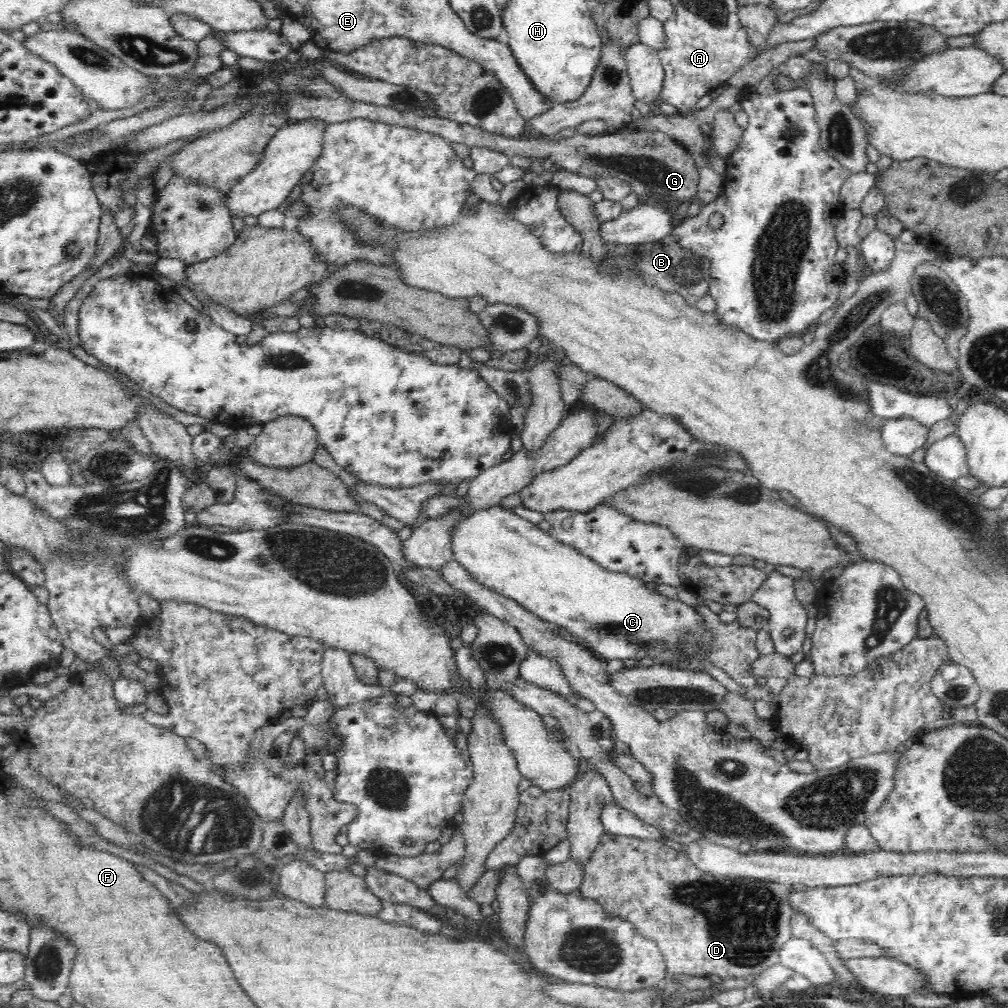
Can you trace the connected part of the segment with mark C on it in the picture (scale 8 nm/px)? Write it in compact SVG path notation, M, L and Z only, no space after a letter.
M468 493L464 494L464 496L458 496L458 494L433 494L427 496L419 506L418 514L422 516L422 518L428 518L428 520L436 520L436 518L444 518L444 516L448 516L457 510L460 512L461 518L457 519L455 525L451 528L449 532L451 538L451 551L453 557L455 558L455 562L460 565L468 574L469 577L476 581L478 584L481 584L485 589L491 590L493 593L501 594L506 598L512 599L514 602L517 602L522 606L525 610L528 610L531 614L542 618L546 622L555 625L557 628L560 628L563 632L568 632L570 634L574 634L576 638L580 638L581 643L584 645L586 649L590 648L594 654L598 654L600 659L618 659L618 660L628 660L628 658L636 658L636 660L642 660L642 658L646 658L646 656L652 656L652 660L654 660L655 664L694 664L694 654L690 654L690 652L686 652L686 648L684 648L684 642L690 638L698 648L700 648L700 658L696 660L698 664L702 664L702 662L706 662L706 658L710 656L712 652L712 648L715 646L715 634L712 633L712 629L708 629L707 622L704 621L704 617L700 615L699 610L697 610L694 606L688 606L686 602L682 602L682 600L674 600L674 598L670 598L670 596L664 596L664 594L658 594L656 589L650 590L648 586L646 586L646 582L641 581L640 578L632 577L628 573L624 573L624 571L615 571L604 568L600 563L594 562L592 558L580 553L579 550L576 550L573 546L564 544L562 541L552 537L552 535L548 532L544 532L536 526L536 523L530 521L530 519L524 518L520 516L516 511L504 508L502 505L492 505L491 507L480 507L472 509L470 505L468 505Z

